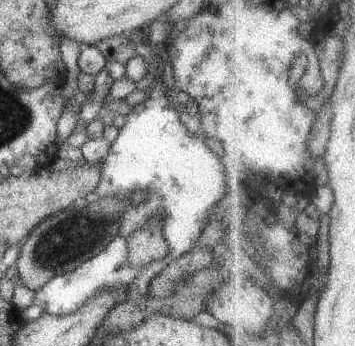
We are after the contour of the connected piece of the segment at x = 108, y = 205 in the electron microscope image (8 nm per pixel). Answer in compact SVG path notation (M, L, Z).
M134 190L126 199L116 196L99 197L97 201L88 202L83 208L72 206L48 215L22 242L16 263L19 282L35 292L54 279L54 276L63 276L74 271L115 239L121 228L121 216L127 206L141 204L148 197L144 190Z

